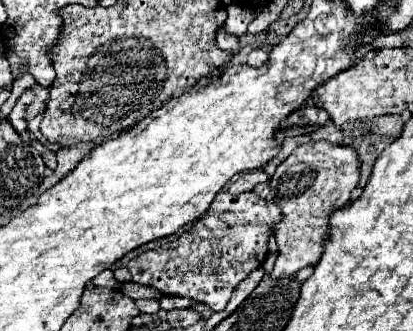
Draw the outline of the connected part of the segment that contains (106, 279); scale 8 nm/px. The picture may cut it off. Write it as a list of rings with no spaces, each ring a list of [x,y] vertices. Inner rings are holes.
[[[111,269],[103,271],[97,279],[93,279],[93,285],[95,287],[109,287],[109,289],[119,289],[121,287],[121,283],[113,277],[113,271]]]

